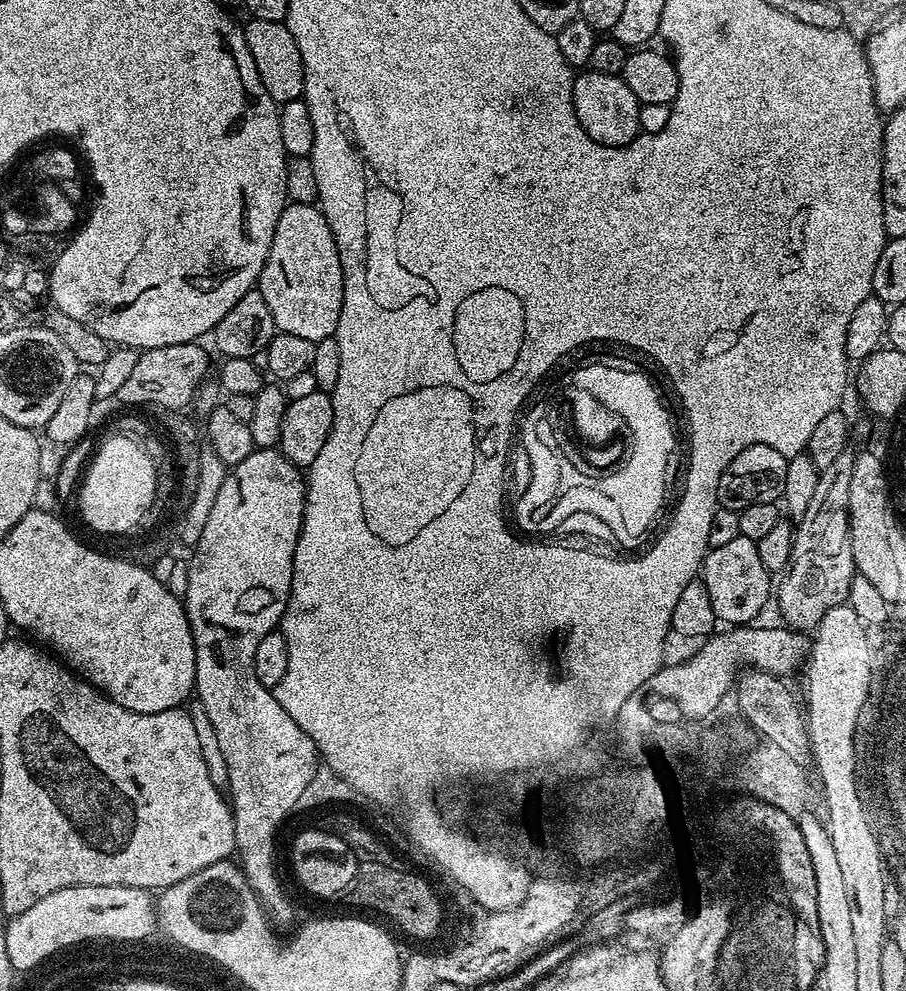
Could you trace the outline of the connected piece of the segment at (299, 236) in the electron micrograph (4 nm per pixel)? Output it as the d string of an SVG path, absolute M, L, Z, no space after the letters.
M315 203L285 204L278 218L278 226L274 230L274 242L270 242L266 266L262 266L258 291L262 298L266 298L266 307L270 309L270 318L274 318L277 332L295 334L298 338L310 338L314 341L335 337L338 318L342 314L344 271L340 265L334 234Z

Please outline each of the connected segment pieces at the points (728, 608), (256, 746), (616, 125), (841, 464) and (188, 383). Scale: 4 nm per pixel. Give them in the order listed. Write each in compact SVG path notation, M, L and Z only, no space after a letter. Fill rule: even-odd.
M740 535L726 542L726 546L709 548L702 565L702 579L706 590L710 590L710 603L714 606L717 621L728 626L748 626L767 604L774 592L773 577L762 566L755 540Z
M256 448L242 462L231 465L230 471L225 475L222 482L222 490L218 490L218 498L214 498L214 506L210 509L210 519L206 521L206 530L202 530L202 538L194 546L192 558L188 565L189 585L183 594L182 603L184 613L188 616L188 625L194 638L194 650L196 651L196 686L195 695L200 695L200 704L204 707L204 712L208 715L208 720L212 723L212 728L216 731L216 744L220 747L220 756L224 759L224 764L228 767L228 788L232 791L230 800L231 807L234 809L236 818L236 852L238 853L239 863L242 865L244 873L256 889L257 896L260 897L261 904L270 913L271 919L280 924L292 924L296 920L296 908L288 901L288 896L284 893L284 888L280 885L280 880L276 877L276 864L272 859L276 856L276 835L280 832L280 827L284 824L284 819L297 807L298 798L302 792L310 786L310 782L318 775L316 760L318 764L318 753L316 744L296 725L294 718L278 706L275 695L262 682L258 682L258 674L254 674L254 653L258 650L258 642L266 638L284 619L284 611L288 605L288 599L292 593L292 571L294 570L294 546L298 542L298 534L302 526L304 517L304 490L306 487L305 477L301 469L295 464L290 463L276 448Z
M581 71L572 82L572 101L582 130L586 130L586 134L590 134L590 138L602 146L622 148L625 144L631 144L635 136L641 135L642 106L634 94L630 94L630 86L626 86L623 75Z
M846 450L830 467L819 473L820 481L814 498L795 525L792 561L786 569L788 581L781 588L779 585L774 596L774 604L784 615L783 623L793 630L815 630L830 610L847 601L850 582L857 575L848 521L853 459L853 453Z
M199 343L179 344L178 346L158 346L145 348L140 352L134 371L115 399L124 404L157 404L161 410L177 410L193 403L196 391L205 383L208 372L208 356L200 349Z

